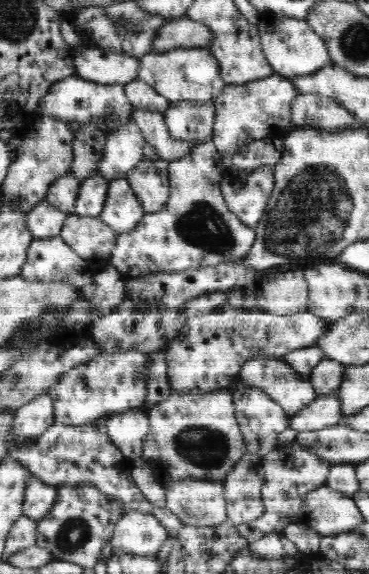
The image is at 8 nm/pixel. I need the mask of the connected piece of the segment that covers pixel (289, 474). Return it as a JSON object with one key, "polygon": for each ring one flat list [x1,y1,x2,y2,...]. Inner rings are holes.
{"polygon":[[296,441,268,452,262,457,262,462,265,480,261,495,265,512,258,519,237,526,238,534,244,536,248,543,272,532,282,533,288,521,295,520,301,512,304,496,316,487,325,485,331,466,329,461,318,457,314,452,304,450]]}

